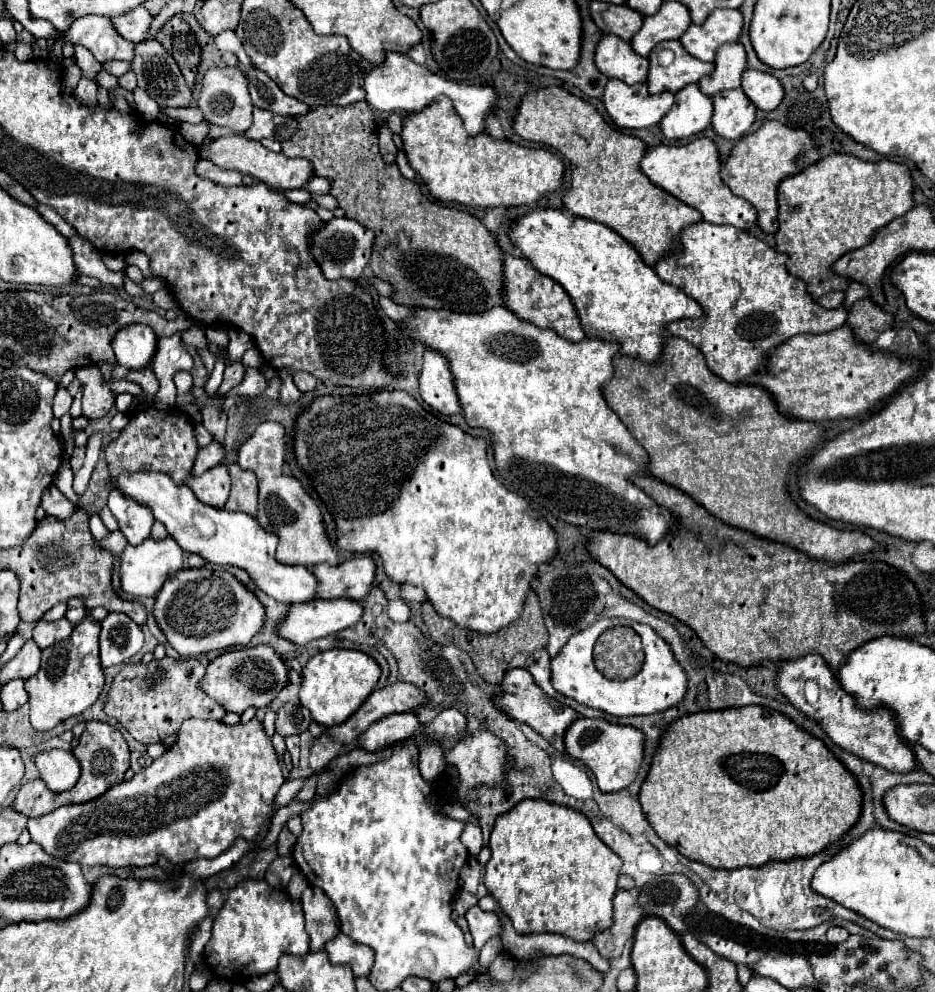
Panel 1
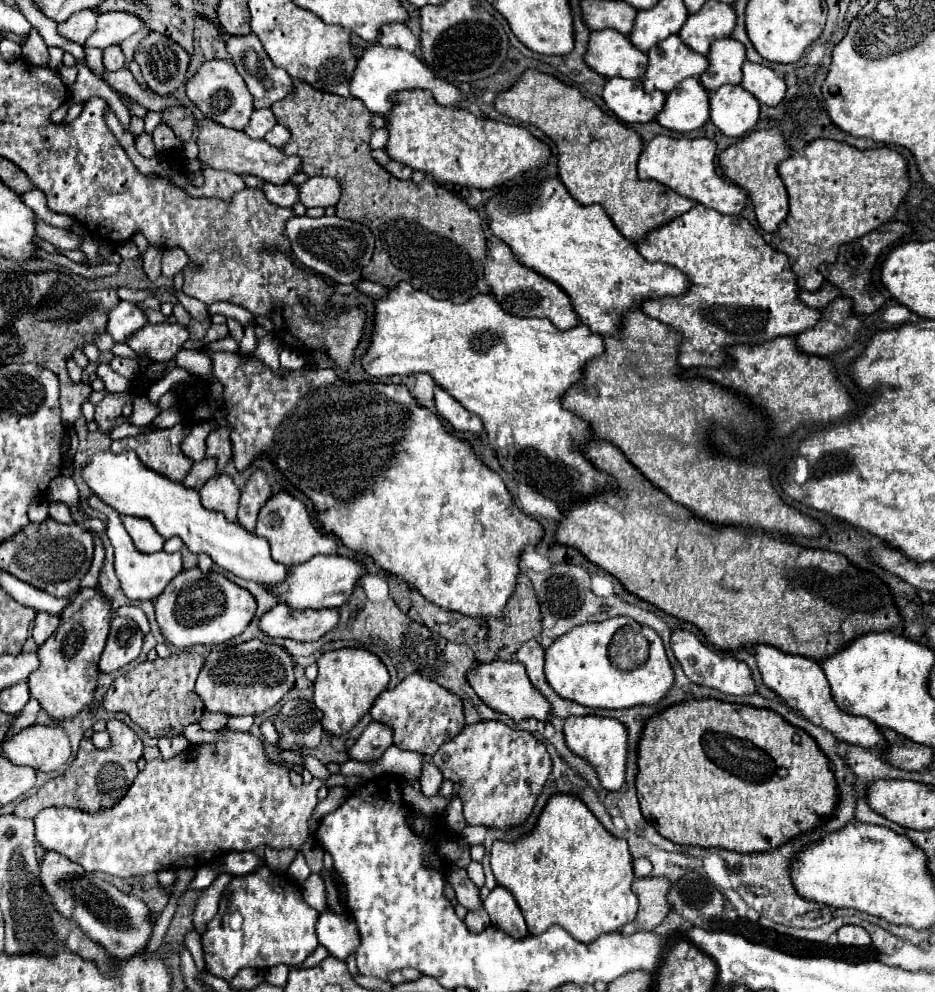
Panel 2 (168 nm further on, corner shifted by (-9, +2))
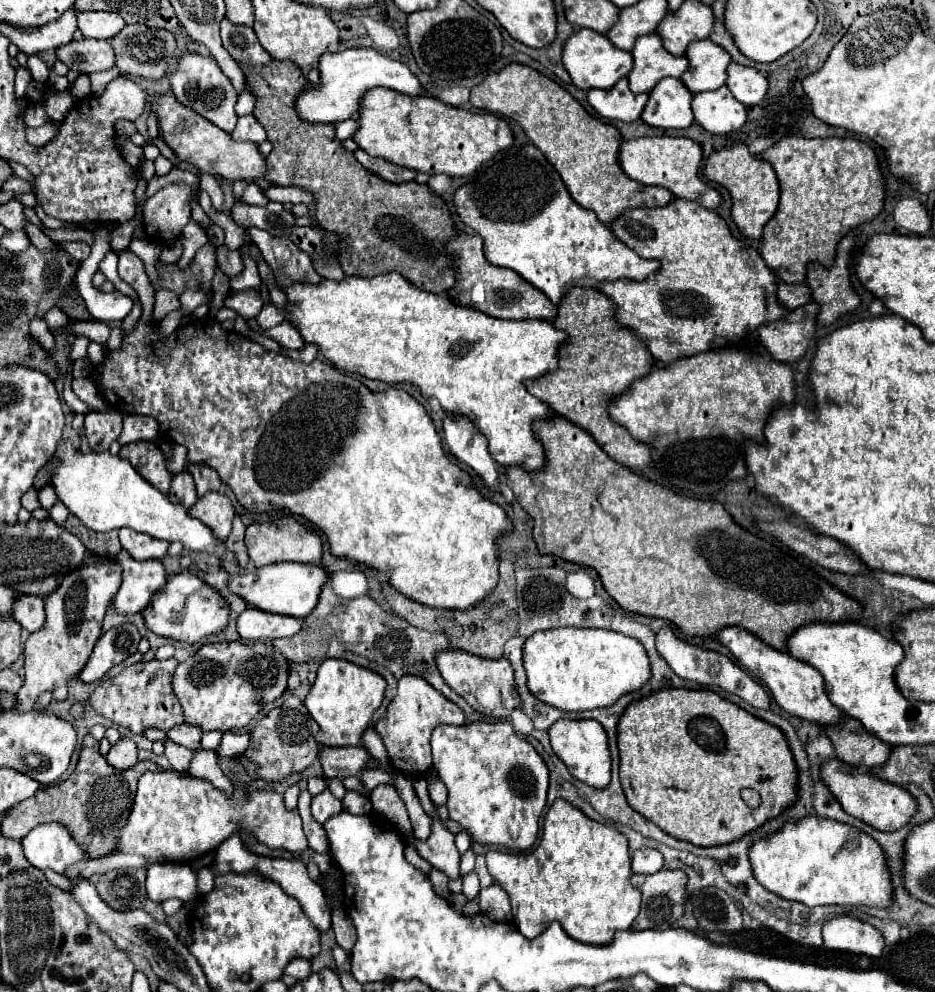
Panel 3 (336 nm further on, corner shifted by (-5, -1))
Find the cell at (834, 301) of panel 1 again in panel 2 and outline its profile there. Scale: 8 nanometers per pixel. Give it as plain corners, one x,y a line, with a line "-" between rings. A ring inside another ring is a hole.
826,282
818,292
800,292
800,298
804,304
808,304
810,308
818,308
822,310
824,306
828,306
832,300
840,298
840,290
836,286
830,286
830,282

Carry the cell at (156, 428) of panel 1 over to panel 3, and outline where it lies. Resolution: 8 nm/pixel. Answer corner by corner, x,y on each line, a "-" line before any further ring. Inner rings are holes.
130,443
120,449
120,457
128,459
132,467
158,491
168,493
172,475
166,469
166,461
162,451
154,443

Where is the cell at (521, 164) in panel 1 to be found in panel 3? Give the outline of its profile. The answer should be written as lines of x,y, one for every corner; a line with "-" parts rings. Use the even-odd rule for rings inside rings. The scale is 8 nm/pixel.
384,87
368,91
360,103
358,131
352,139
368,155
382,157
390,163
422,171
444,173
450,177
464,177
476,173
500,149
508,149
514,141
512,131
504,119
492,113
470,113
458,107
440,103
428,95
400,95

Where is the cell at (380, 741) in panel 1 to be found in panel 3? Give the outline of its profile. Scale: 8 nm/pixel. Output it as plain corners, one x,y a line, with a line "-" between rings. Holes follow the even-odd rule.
322,747
318,759
326,779
344,779
350,775
358,775
370,755
362,747

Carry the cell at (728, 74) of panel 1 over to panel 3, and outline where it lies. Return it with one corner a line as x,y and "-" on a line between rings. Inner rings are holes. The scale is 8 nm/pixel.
710,39
696,41
686,51
688,71
680,77
680,81
692,91
712,91
726,83
726,67
730,63
730,55

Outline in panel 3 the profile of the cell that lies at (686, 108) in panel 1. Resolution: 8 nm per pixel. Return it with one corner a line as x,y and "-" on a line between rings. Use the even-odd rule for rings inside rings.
664,77
648,95
642,111
642,121
662,129
686,129
692,125
694,115
690,109
692,93
680,79

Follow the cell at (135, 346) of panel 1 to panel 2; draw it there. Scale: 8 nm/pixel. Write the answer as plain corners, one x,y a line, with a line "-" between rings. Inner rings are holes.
120,302
108,316
108,334
114,338
114,342
126,344
126,340
146,324
148,318
134,304

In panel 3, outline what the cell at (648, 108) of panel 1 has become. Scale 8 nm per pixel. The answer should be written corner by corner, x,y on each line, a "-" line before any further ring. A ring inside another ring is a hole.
620,79
610,89
590,89
588,103
592,109
604,119
616,119
624,123
632,123
640,119
644,105
648,101
646,93
632,93
628,87
628,79

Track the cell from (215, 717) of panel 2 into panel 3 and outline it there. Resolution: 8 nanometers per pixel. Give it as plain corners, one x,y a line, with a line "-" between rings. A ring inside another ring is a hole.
182,723
182,725
174,727
174,729
170,729
166,735
174,743
180,743
180,745
186,745
186,747
192,747
192,749
198,749
200,747
202,731
198,727
192,727
188,723

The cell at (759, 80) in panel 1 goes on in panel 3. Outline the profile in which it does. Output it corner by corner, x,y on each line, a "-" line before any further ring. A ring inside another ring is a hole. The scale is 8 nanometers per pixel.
730,63
726,77
728,77
726,79
728,89
744,105
758,105
768,91
766,77
760,75
752,67
742,67
742,65

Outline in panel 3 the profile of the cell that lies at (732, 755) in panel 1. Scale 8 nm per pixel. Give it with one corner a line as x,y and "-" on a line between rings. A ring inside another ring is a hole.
668,689
630,703
620,717
618,751
620,783
634,811
662,827
668,835
694,845
708,847
736,841
796,801
796,765
786,737
778,727
750,715
714,691
-
746,787
760,795
758,809
750,809
740,797
740,789

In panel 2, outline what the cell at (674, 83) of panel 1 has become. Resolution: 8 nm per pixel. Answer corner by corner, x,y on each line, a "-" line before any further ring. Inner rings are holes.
678,34
650,48
648,60
648,70
642,80
646,92
672,92
682,80
700,78
708,70
708,58
684,46

